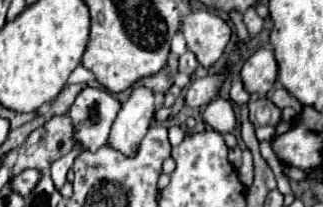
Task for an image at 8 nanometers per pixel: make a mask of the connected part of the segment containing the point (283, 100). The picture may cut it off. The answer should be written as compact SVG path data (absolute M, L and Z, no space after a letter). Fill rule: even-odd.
M276 87L274 95L272 95L272 101L274 101L280 109L284 109L284 107L294 107L296 111L300 111L300 107L302 107L302 105L294 99L294 95L290 95L290 91L284 89L284 87Z

